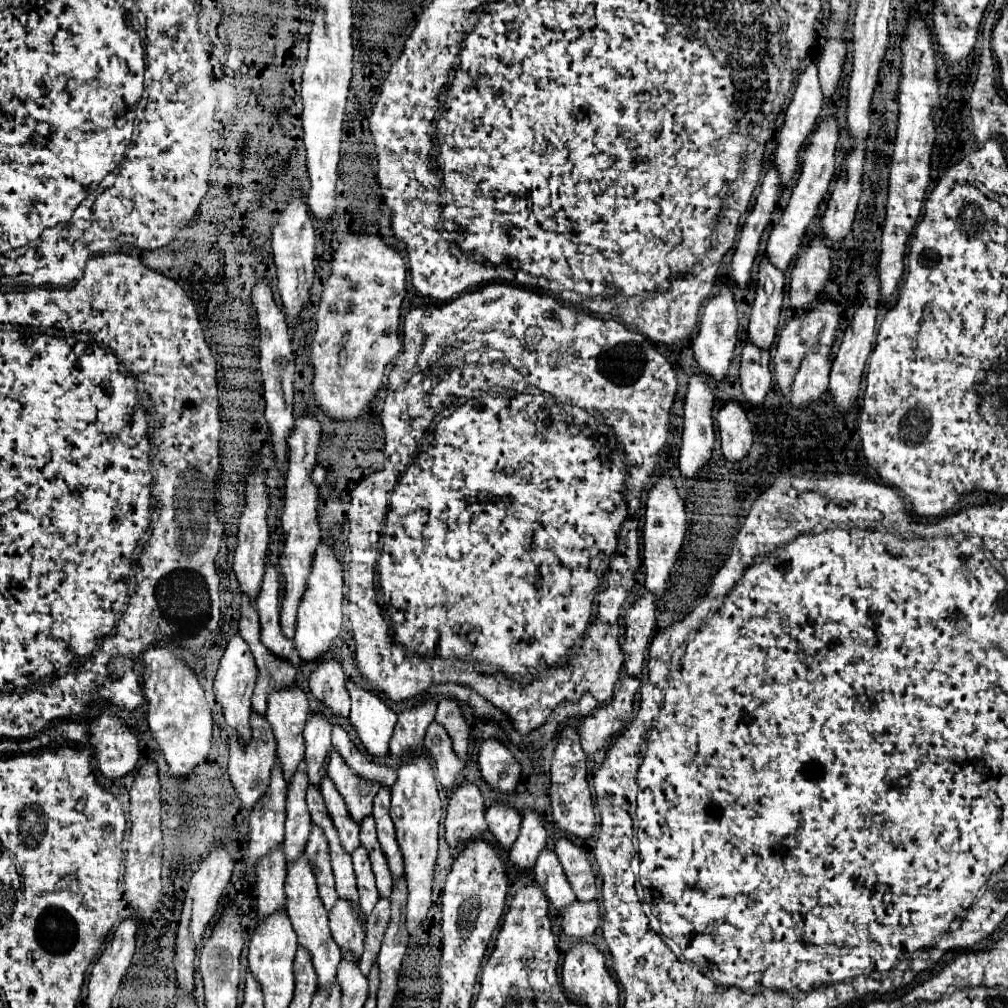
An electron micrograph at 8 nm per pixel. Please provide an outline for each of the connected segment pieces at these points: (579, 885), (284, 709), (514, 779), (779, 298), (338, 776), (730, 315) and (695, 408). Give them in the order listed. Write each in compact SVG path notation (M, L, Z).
M559 838L555 844L555 852L563 864L563 870L581 902L593 900L597 896L597 878L593 866L589 862L589 854L585 848L569 838Z
M297 682L291 688L273 692L271 698L267 698L267 720L273 726L275 740L277 740L277 758L283 764L283 772L285 772L287 780L291 780L291 774L295 772L297 764L303 760L303 754L305 754L303 730L305 730L305 722L307 722L309 714L311 712L309 712L307 694L297 686Z
M485 738L479 750L479 772L483 780L501 794L513 794L521 776L521 764L497 738Z
M763 254L757 278L757 296L751 308L749 338L755 346L771 348L781 316L781 304L785 296L785 274L775 270L775 266Z
M333 750L333 754L329 756L327 774L335 782L339 794L345 798L345 804L347 804L353 820L361 822L361 818L365 818L373 808L373 798L375 798L375 794L379 790L379 784L357 776L343 762L345 760L337 754L337 750Z
M723 288L719 294L709 298L705 304L701 322L699 322L699 334L693 340L693 352L695 360L701 368L701 372L713 380L723 380L727 374L727 368L733 358L733 350L737 344L737 302L733 298L733 292L729 288Z
M691 376L687 394L685 394L685 430L683 442L679 452L679 470L683 476L695 476L711 458L713 444L715 444L715 428L713 428L713 390L701 376Z

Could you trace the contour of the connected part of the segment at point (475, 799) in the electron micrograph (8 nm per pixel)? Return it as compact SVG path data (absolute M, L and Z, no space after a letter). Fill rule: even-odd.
M471 782L455 786L449 794L445 816L447 842L451 846L459 846L485 832L485 798L481 796L481 790Z

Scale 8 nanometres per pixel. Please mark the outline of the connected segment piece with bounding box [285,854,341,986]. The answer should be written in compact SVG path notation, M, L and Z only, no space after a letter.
M301 854L297 860L293 860L291 864L287 864L287 878L285 878L285 908L287 914L291 918L291 924L299 936L299 944L305 946L311 956L313 956L313 966L319 978L319 986L327 986L327 982L331 982L331 978L335 978L335 970L339 966L339 946L335 944L331 932L329 932L329 922L327 922L327 910L319 898L317 892L317 880L313 874L313 868L307 860L305 854Z

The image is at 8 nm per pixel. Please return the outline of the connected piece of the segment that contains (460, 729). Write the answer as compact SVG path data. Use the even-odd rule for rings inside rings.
M441 698L435 718L451 734L455 752L461 758L465 758L467 756L467 744L469 744L469 726L467 726L467 722L461 714L459 702L453 700L453 698Z

